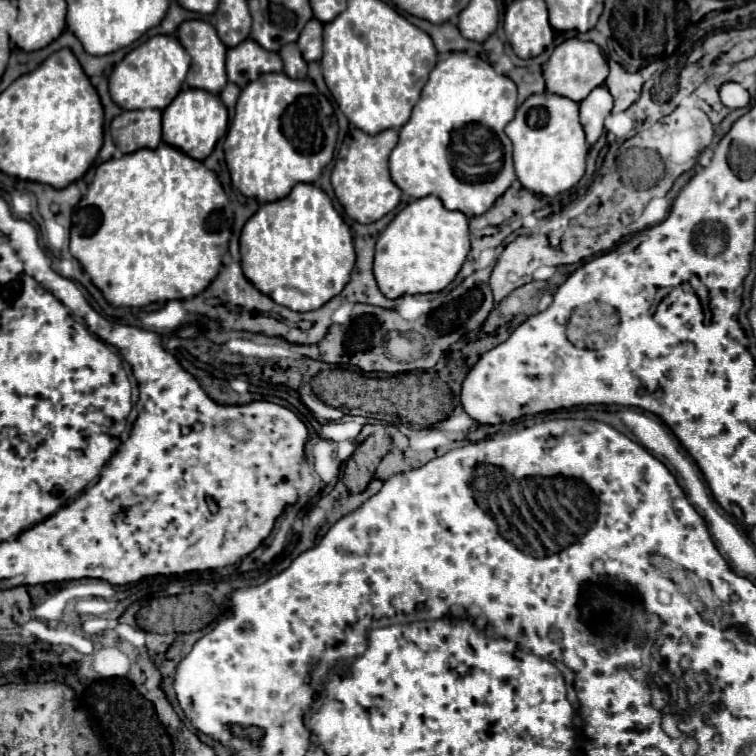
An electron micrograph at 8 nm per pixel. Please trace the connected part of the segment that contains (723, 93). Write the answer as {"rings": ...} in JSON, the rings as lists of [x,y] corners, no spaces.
{"rings":[[[726,83],[720,87],[720,99],[728,109],[738,109],[750,103],[750,93],[740,83]]]}

